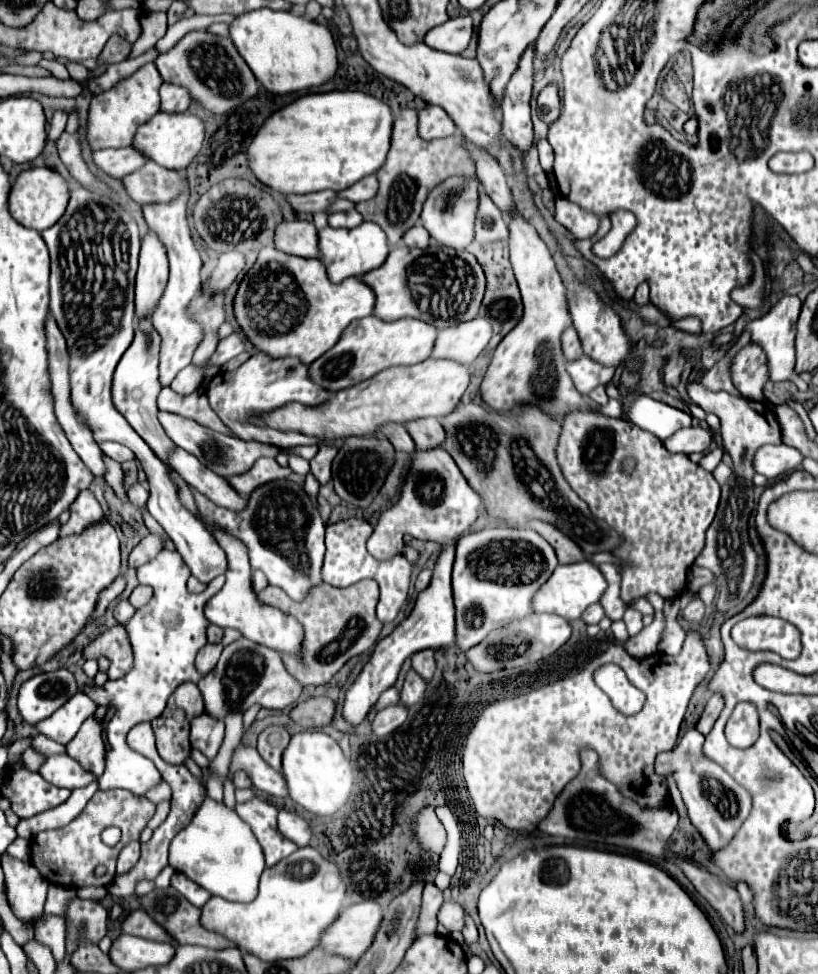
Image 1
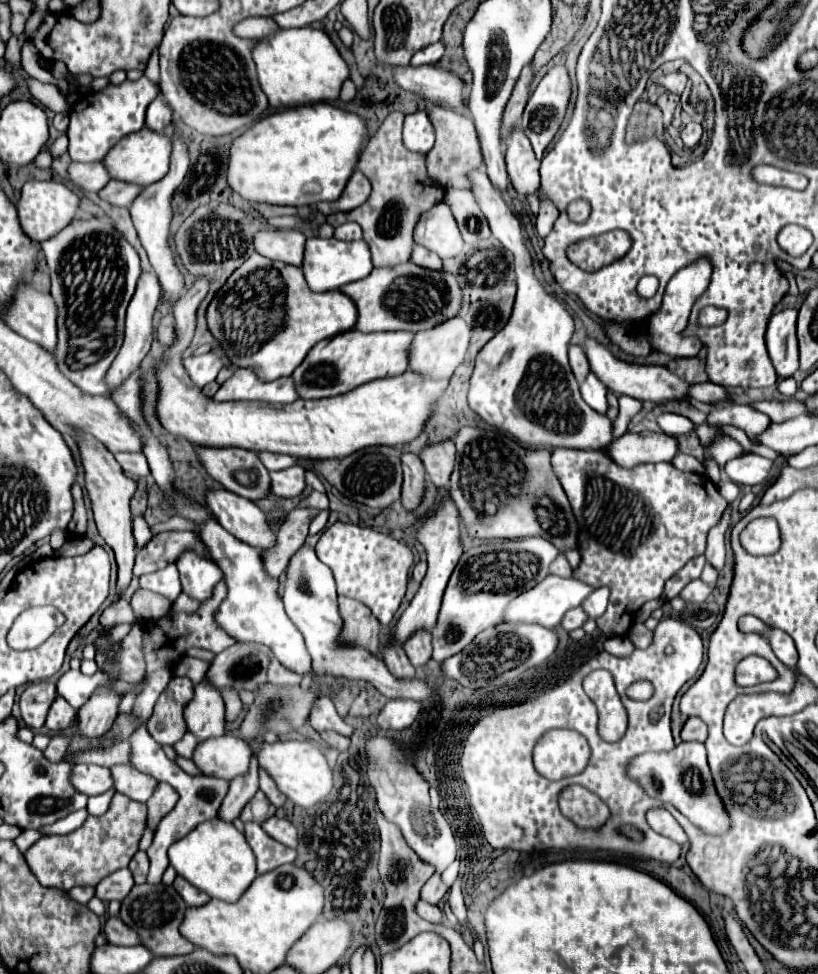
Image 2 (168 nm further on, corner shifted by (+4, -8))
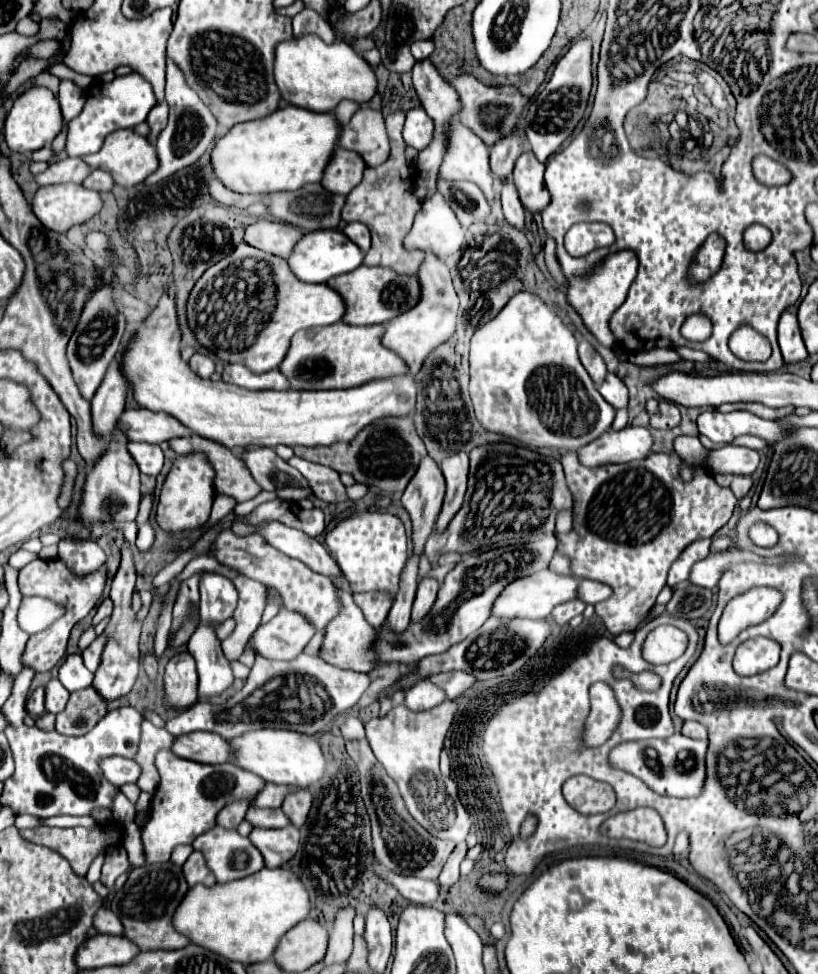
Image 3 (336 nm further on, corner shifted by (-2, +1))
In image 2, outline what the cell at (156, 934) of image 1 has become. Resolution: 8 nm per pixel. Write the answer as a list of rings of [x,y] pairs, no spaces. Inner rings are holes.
[[[109,917],[105,923],[105,937],[113,945],[137,945],[139,937],[133,929],[129,929],[119,917]]]

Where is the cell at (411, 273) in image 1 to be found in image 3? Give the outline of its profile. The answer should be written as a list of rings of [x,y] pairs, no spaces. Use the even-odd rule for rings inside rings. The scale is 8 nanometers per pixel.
[[[359,266],[359,270],[335,276],[327,284],[333,290],[339,290],[347,302],[347,314],[343,316],[343,322],[347,324],[385,324],[417,306],[421,300],[421,284],[417,276],[397,274],[395,270],[383,266]]]

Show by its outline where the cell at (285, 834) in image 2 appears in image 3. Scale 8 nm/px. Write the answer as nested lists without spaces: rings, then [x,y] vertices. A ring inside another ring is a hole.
[[[253,808],[247,812],[245,816],[253,826],[261,826],[261,828],[285,828],[291,824],[291,820],[287,818],[287,814],[281,808],[275,810],[259,810]]]

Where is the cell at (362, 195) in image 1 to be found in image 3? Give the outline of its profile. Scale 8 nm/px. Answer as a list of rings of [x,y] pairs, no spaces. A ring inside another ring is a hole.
[[[337,148],[335,162],[327,166],[327,174],[321,184],[331,194],[347,196],[363,180],[363,170],[365,170],[365,160],[357,152]]]

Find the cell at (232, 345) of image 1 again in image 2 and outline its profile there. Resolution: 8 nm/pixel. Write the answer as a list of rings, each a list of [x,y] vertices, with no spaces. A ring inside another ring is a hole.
[[[205,353],[205,355],[199,355],[199,357],[191,355],[191,357],[183,359],[183,365],[185,365],[189,377],[193,379],[193,383],[197,387],[205,387],[207,383],[215,381],[219,369],[223,367],[221,359],[215,353]]]

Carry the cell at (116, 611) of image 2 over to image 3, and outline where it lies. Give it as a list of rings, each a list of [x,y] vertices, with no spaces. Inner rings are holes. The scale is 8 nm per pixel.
[[[105,598],[105,600],[99,604],[99,608],[97,608],[97,614],[93,616],[93,624],[99,624],[101,620],[109,618],[109,616],[111,616],[111,610],[113,610],[113,602],[111,602],[109,598]]]

